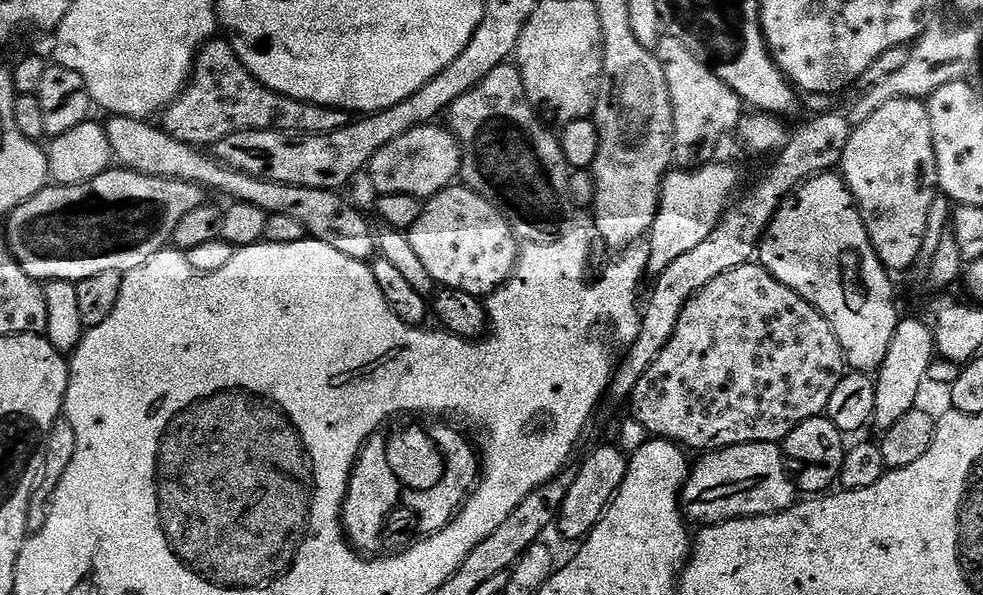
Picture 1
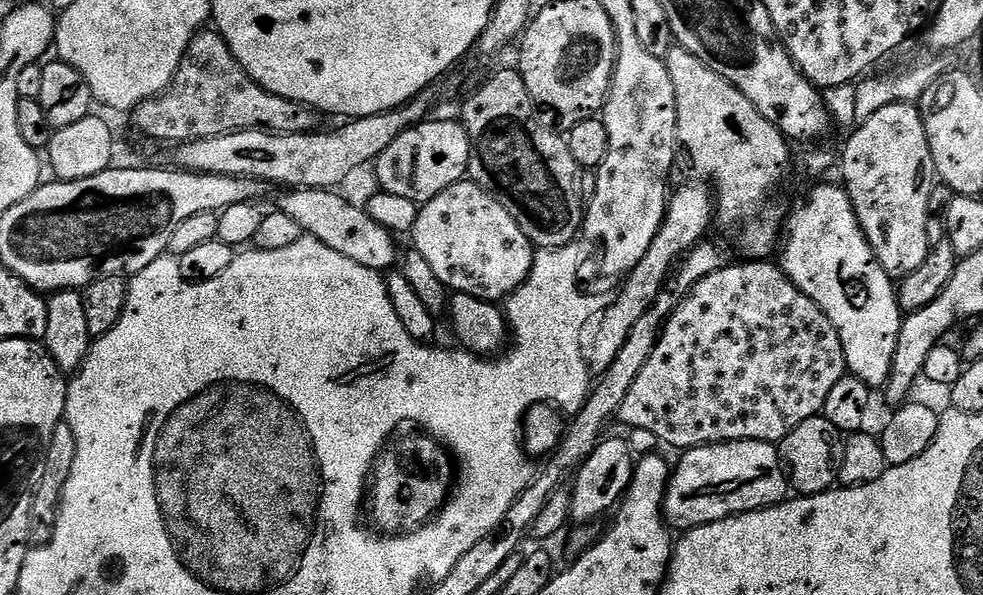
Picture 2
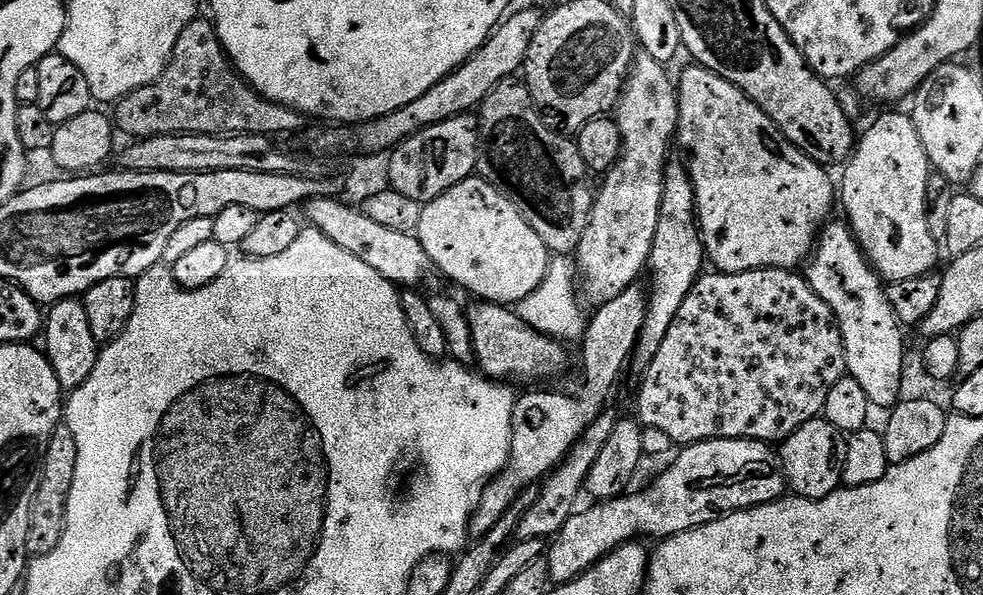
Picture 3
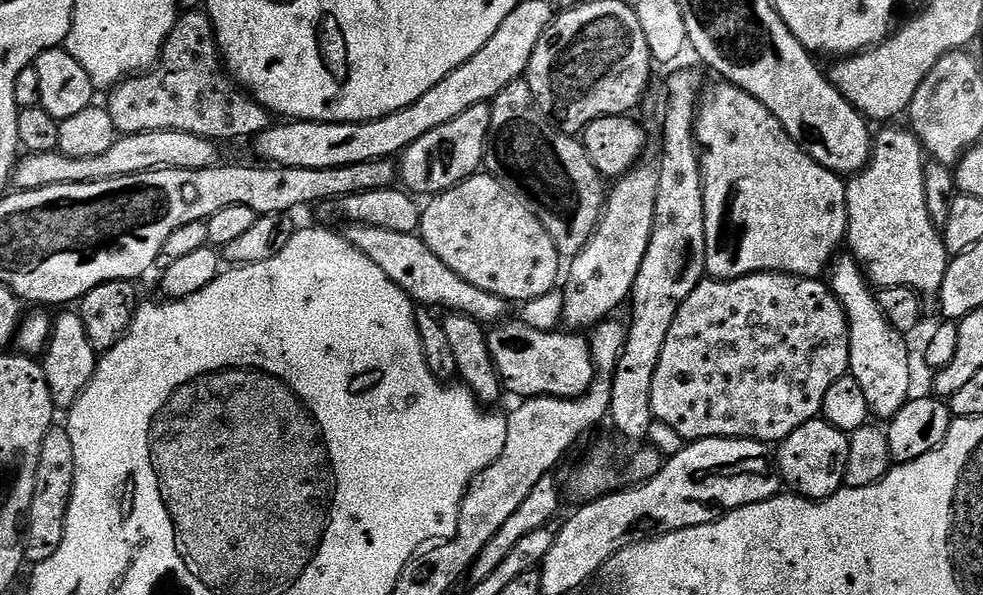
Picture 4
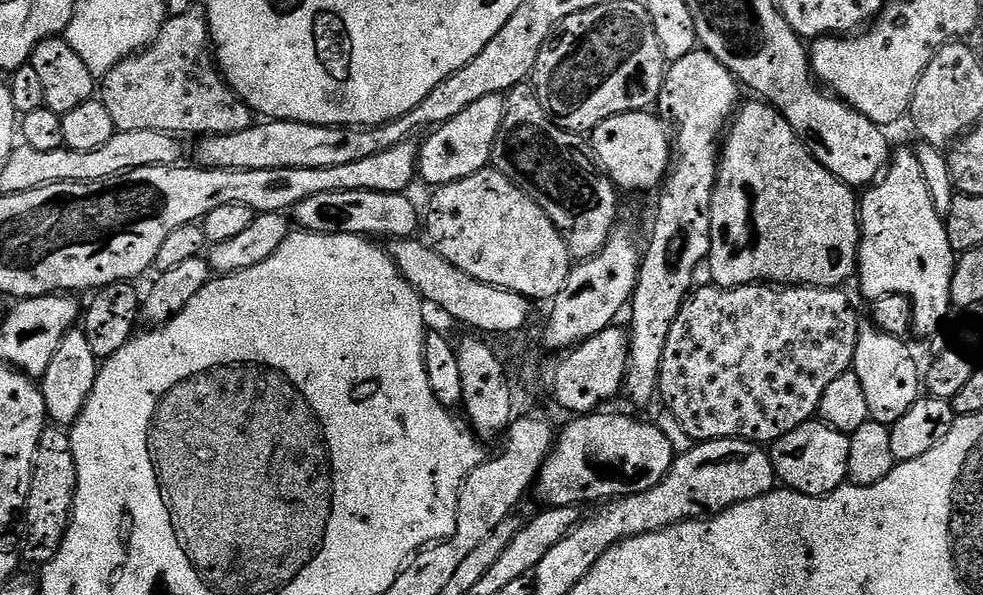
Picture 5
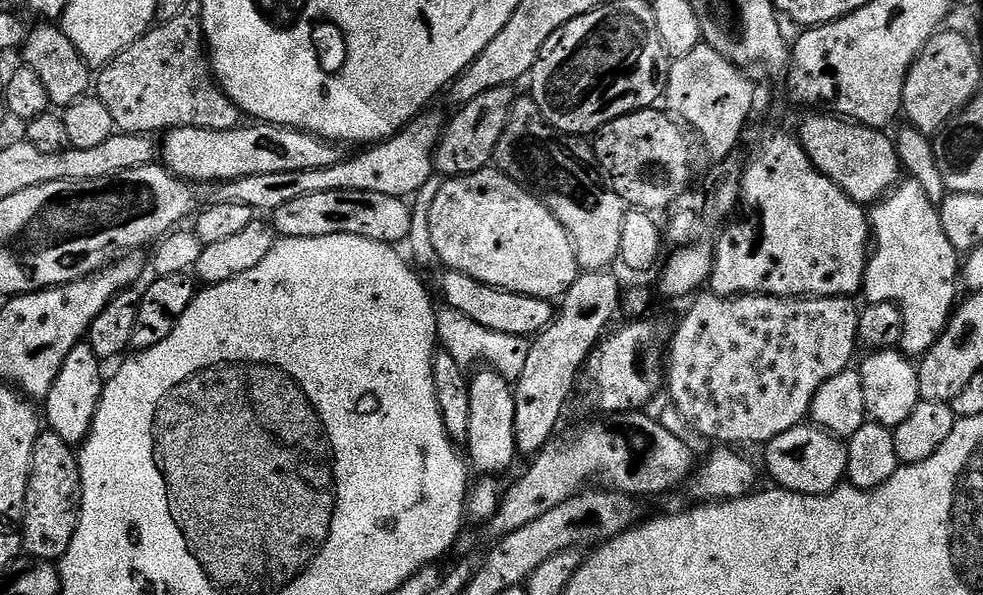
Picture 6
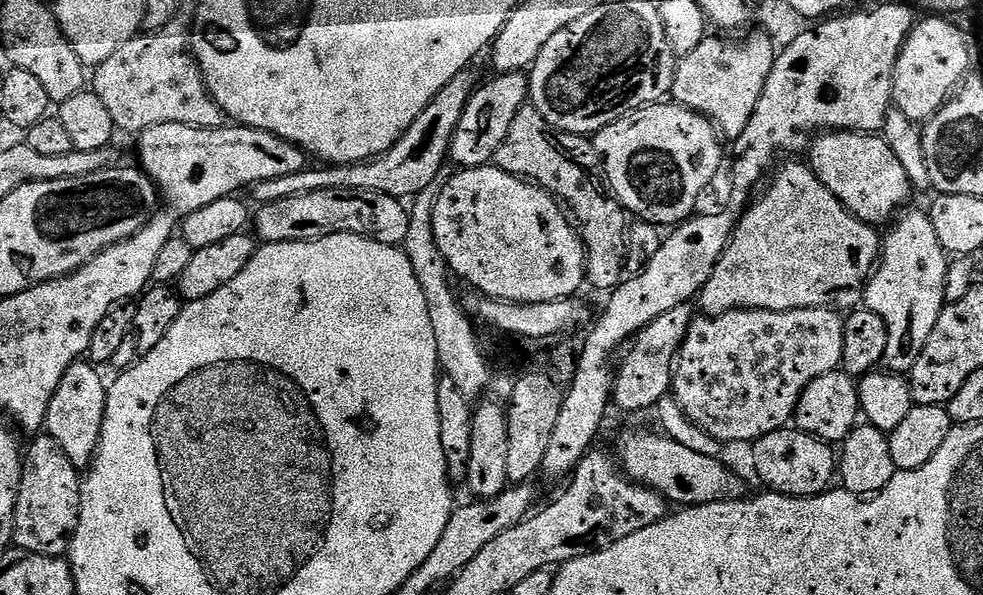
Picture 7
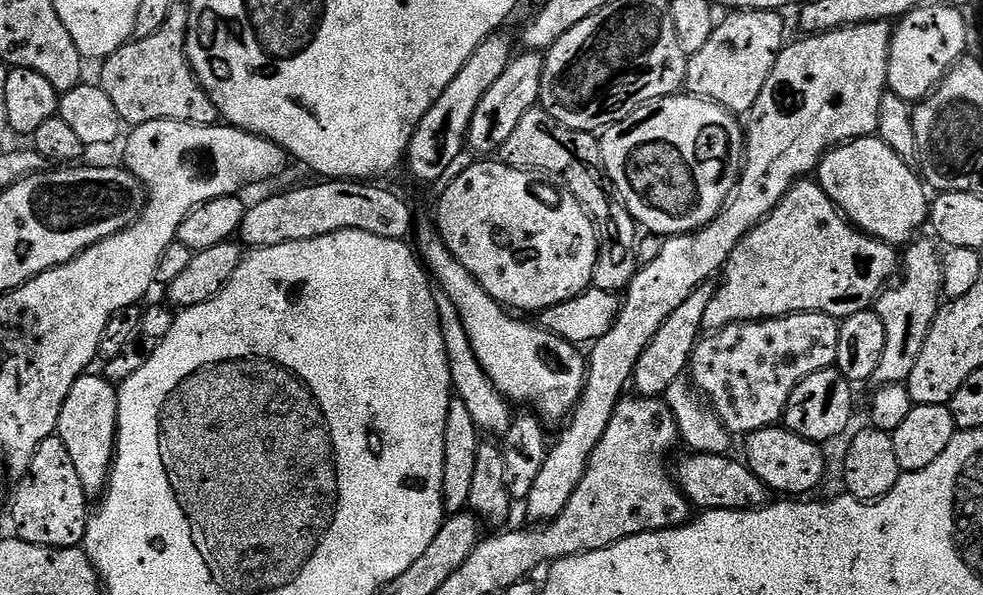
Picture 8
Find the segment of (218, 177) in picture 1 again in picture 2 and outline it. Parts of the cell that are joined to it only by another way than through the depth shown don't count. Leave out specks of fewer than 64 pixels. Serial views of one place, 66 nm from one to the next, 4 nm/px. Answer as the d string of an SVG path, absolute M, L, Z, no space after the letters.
M294 188L283 193L278 204L278 211L294 218L298 226L302 226L305 237L330 246L330 250L338 250L342 258L350 258L350 262L358 262L358 266L366 266L370 270L384 274L393 267L396 260L397 237L386 230L363 207L351 204L341 193L326 188Z

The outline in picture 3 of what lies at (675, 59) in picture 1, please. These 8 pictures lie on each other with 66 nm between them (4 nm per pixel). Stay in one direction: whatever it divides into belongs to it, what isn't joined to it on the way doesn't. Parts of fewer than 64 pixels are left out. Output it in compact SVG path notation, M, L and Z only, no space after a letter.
M691 67L681 74L680 80L678 76L680 117L676 127L676 136L679 147L681 144L688 151L687 159L690 161L687 165L688 176L692 179L692 189L696 192L696 214L700 225L700 239L704 241L704 254L707 263L715 271L726 274L742 274L759 268L799 269L811 257L824 225L829 223L831 216L828 215L831 214L832 207L837 207L838 204L838 188L834 180L832 184L831 178L828 177L829 169L816 160L812 160L802 149L788 141L774 121L745 92L738 90L738 86L734 86L726 78L714 74L709 68Z

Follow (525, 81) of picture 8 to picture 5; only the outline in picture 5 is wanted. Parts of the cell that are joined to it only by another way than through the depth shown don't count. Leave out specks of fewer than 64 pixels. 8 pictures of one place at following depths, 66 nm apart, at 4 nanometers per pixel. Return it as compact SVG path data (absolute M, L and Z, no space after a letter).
M503 95L478 98L458 118L450 118L450 122L439 125L427 133L428 141L419 145L420 163L418 176L431 186L453 184L462 178L470 178L470 174L485 171L492 158L492 147L498 138L498 130L504 117Z

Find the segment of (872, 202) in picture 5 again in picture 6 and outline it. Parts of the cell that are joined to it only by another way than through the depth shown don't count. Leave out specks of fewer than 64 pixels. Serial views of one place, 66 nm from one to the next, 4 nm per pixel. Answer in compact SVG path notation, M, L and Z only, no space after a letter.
M904 178L897 183L896 187L884 197L883 200L871 205L870 208L870 236L874 241L874 247L871 249L868 265L864 271L864 286L862 289L862 296L865 296L865 301L868 304L897 304L900 308L902 316L902 336L898 345L899 351L903 352L909 358L923 358L934 346L934 342L940 337L948 320L957 307L958 299L956 300L956 284L958 288L958 281L962 276L962 256L957 252L954 246L950 246L950 238L946 238L946 234L942 230L942 222L940 221L940 209L937 205L930 202L930 198L926 198L926 190L922 190L922 186L918 186L918 182L911 178Z

